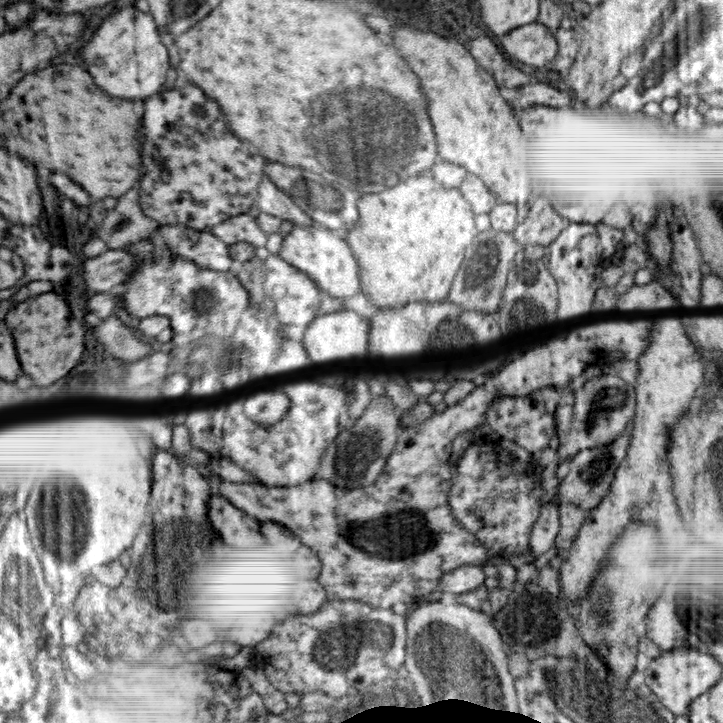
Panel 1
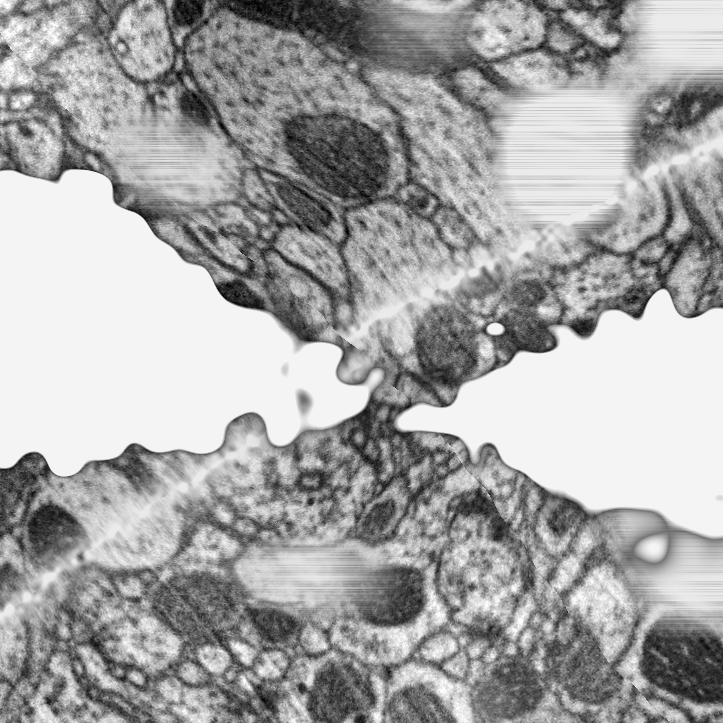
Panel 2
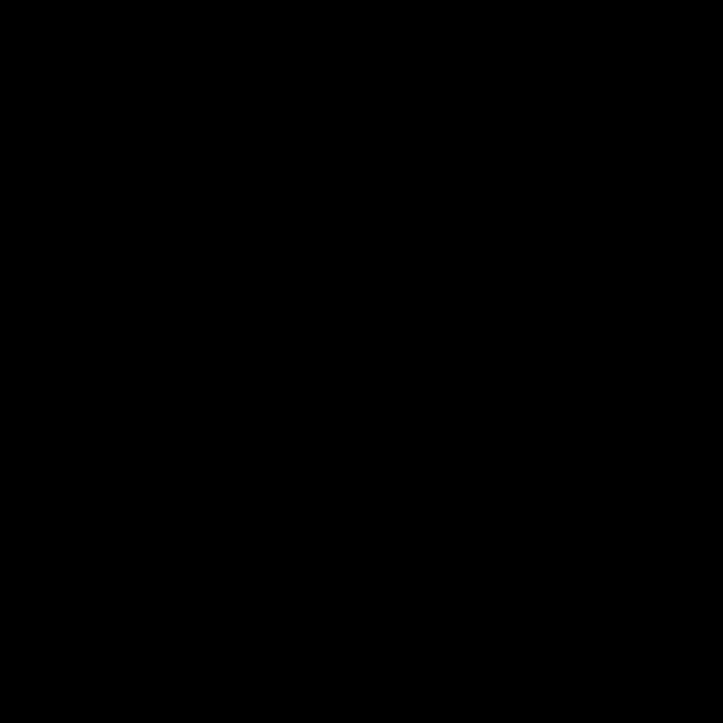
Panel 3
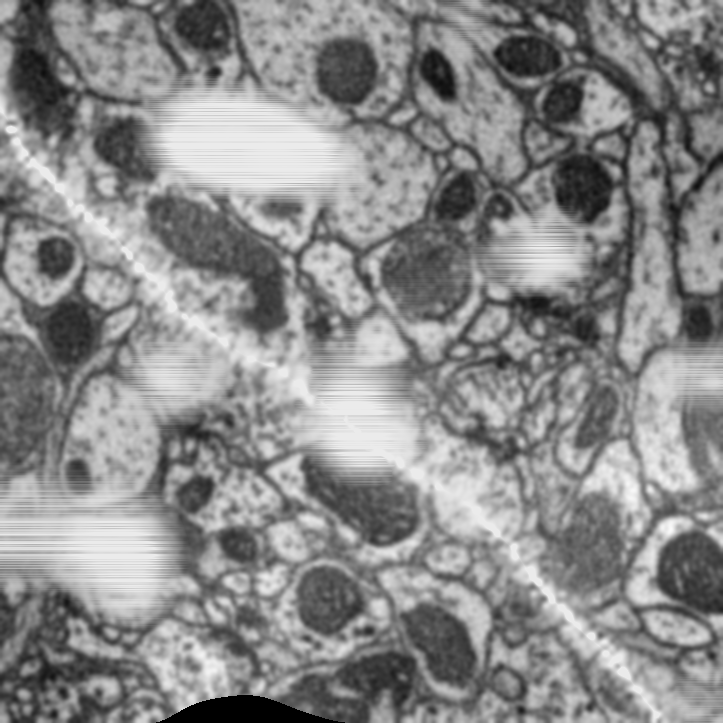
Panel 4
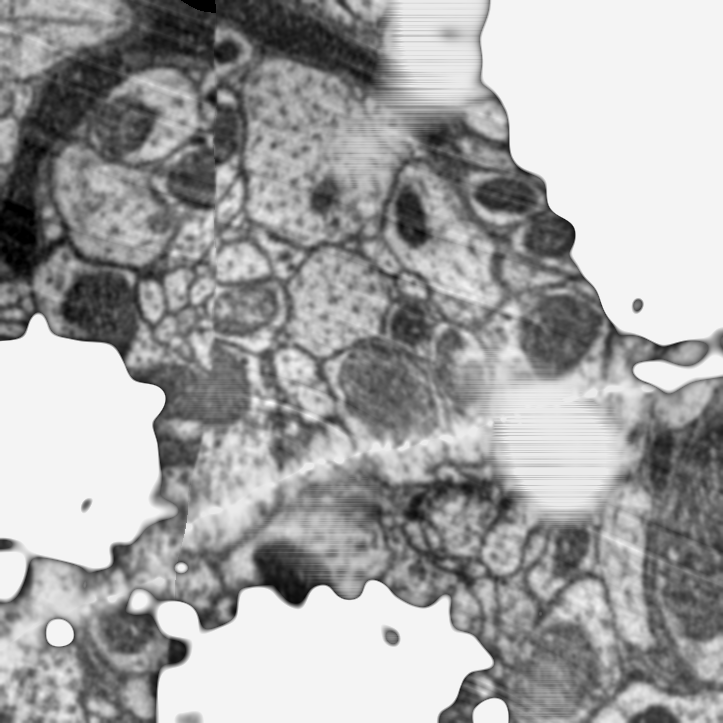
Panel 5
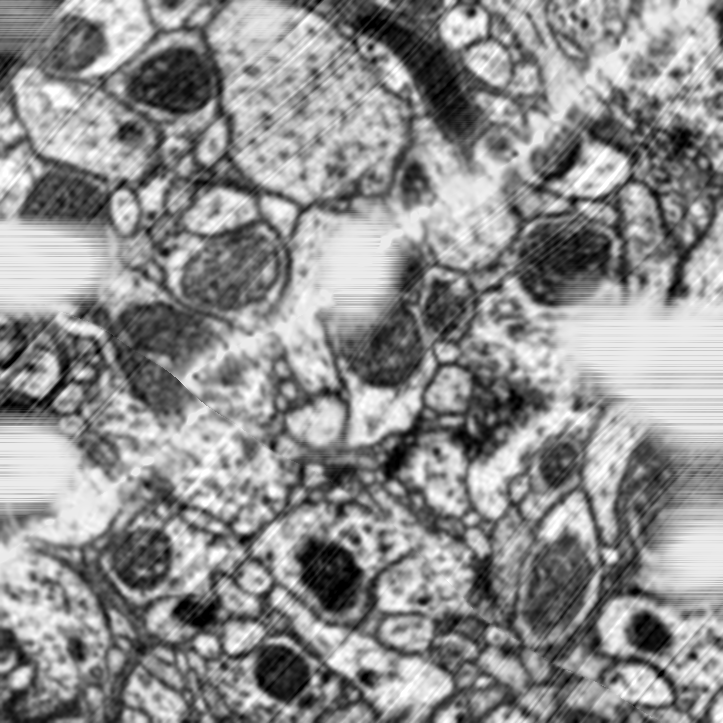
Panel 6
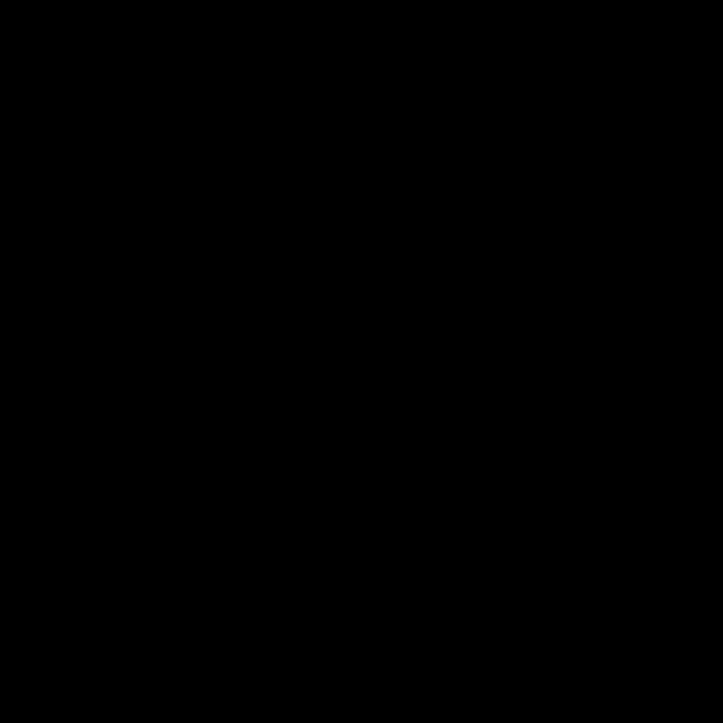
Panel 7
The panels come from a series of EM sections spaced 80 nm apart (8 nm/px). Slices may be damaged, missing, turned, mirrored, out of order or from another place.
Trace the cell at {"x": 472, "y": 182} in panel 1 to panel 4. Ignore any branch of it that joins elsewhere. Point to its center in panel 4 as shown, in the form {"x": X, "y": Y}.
{"x": 430, "y": 136}

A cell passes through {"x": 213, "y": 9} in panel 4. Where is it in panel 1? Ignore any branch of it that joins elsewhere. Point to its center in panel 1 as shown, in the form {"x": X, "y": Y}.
{"x": 201, "y": 171}

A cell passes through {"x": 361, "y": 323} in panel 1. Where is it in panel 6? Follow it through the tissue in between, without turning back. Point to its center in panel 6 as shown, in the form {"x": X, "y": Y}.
{"x": 306, "y": 345}

